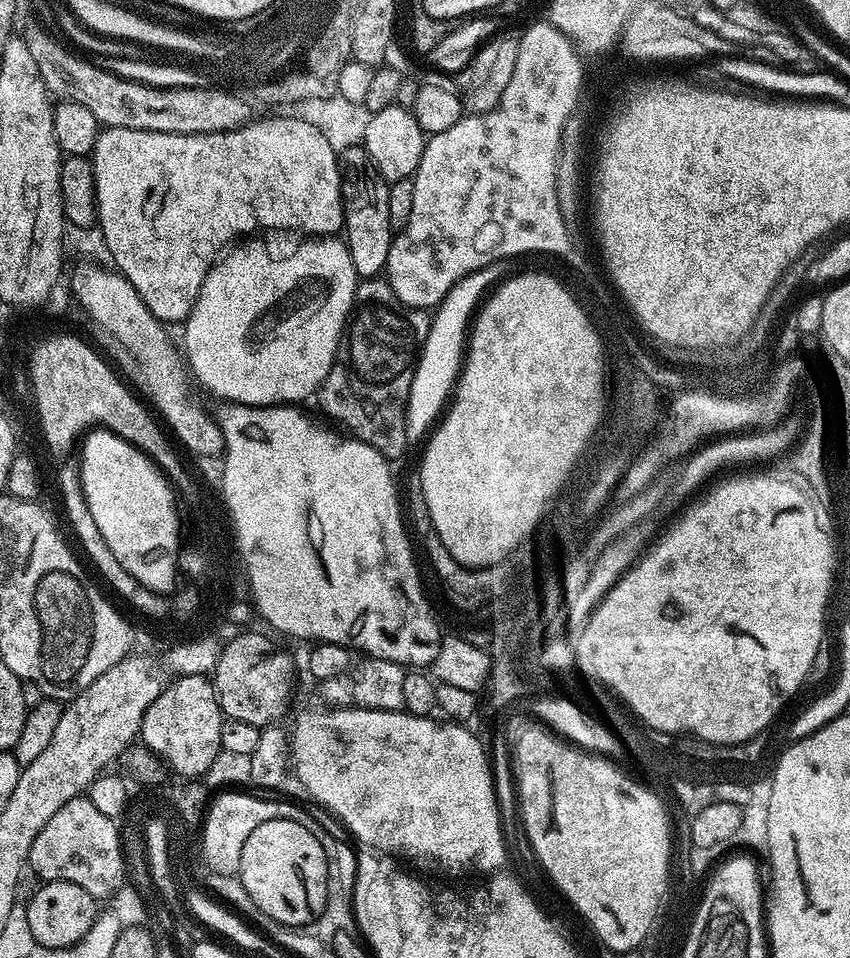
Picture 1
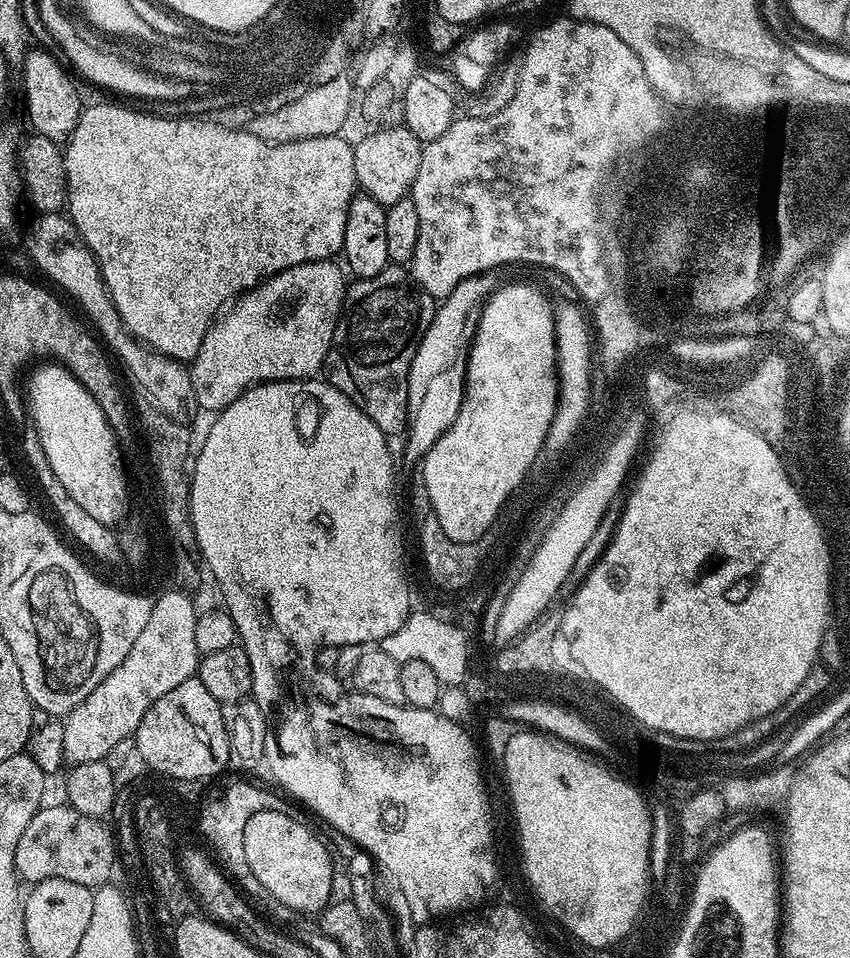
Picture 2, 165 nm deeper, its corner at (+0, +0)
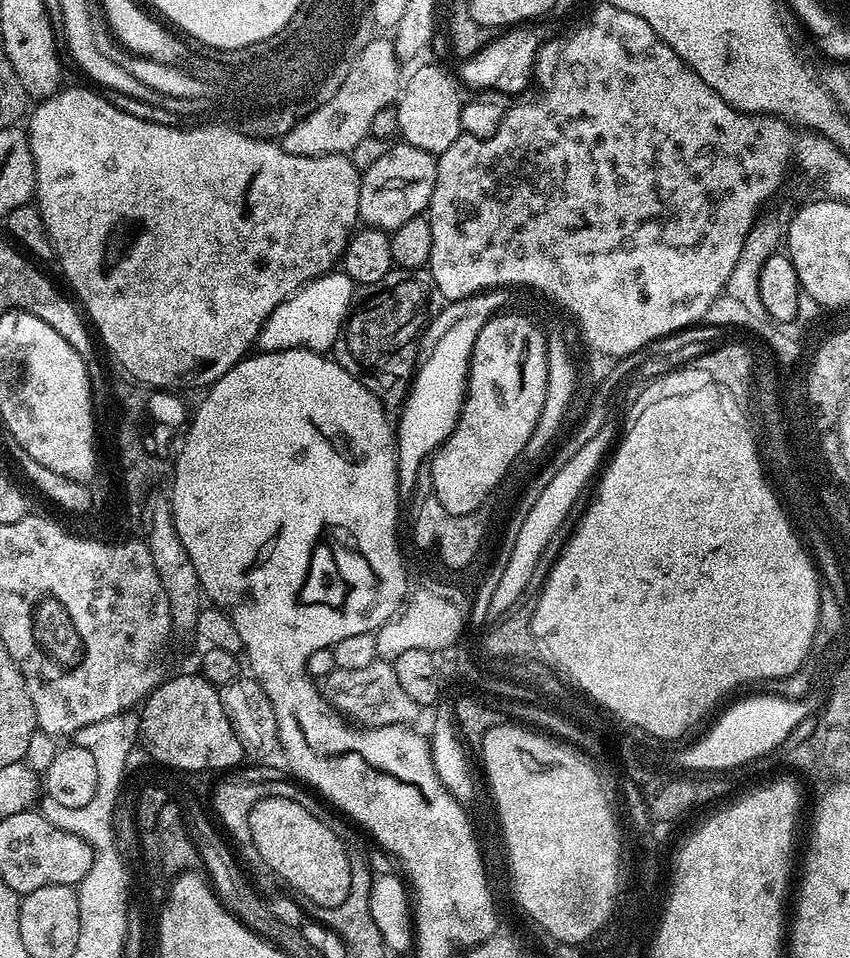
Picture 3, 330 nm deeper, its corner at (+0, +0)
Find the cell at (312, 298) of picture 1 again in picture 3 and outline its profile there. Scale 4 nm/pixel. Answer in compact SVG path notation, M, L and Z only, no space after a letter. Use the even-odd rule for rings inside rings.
M333 270L303 284L292 296L287 296L273 310L256 336L255 347L262 352L277 352L291 348L308 348L321 354L335 349L340 327L353 311L353 283L343 270Z

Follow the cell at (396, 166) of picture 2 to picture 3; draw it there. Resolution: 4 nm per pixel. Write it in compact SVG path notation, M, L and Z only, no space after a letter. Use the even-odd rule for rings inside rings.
M403 142L393 143L388 152L378 162L362 172L360 178L360 220L369 228L391 230L402 226L402 222L410 222L410 218L421 215L427 209L434 182L436 181L437 157L426 150L418 150Z

